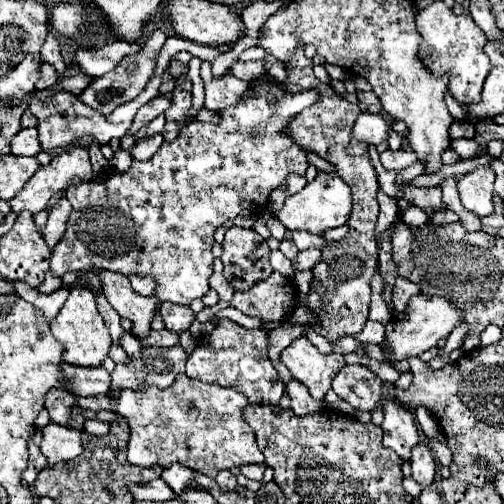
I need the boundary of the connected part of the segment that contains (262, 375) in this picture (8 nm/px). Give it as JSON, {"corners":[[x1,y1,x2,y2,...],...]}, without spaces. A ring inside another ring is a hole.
{"corners":[[219,319,215,329,203,335,187,359,187,377,203,383,231,387,247,397,249,403,279,403,285,385,267,359,267,333,263,329,245,329,231,319]]}

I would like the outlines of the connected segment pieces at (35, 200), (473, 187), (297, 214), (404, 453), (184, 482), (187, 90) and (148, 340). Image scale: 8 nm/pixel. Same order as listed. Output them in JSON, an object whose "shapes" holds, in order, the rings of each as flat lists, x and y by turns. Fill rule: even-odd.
{"shapes":[[[69,147,65,153,55,155,53,161,45,167,41,167,29,181,27,185,19,191,9,201,9,207,13,213,21,211,31,211,39,213,47,207,47,201,67,189,71,185,73,177,85,177,87,181,91,179,91,163,89,163,89,153,83,147]],[[477,167,457,181,459,199,465,209,479,217,493,213,493,181,495,173,491,167]],[[319,171,317,177,309,181,299,193,287,197,285,205,279,211,269,211,269,215,281,221,289,231,305,229,315,235,327,229,345,225,345,221,349,219,349,213,351,213,351,189,337,173,325,173,325,171]],[[395,399,381,403,383,419,383,447,393,449,401,459,411,459,411,449,419,441,419,431,413,413]],[[175,463,175,465,169,465,163,469,161,479,175,491,175,495,181,495,183,489,191,485,193,471,189,467,183,467,181,463]],[[181,77,175,81,171,107,165,111,165,119,177,121,181,129,193,121,191,117,191,79,189,77]],[[151,329,151,333,141,341,143,347,171,347,177,343,179,343,179,335,167,331,167,329,161,329,161,331]]]}

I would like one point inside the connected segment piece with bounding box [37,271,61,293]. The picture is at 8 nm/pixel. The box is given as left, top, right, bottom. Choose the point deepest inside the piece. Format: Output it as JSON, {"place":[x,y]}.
{"place":[51,282]}

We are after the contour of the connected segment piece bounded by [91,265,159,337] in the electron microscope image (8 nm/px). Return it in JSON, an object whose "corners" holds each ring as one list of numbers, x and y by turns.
{"corners":[[91,267,93,271,97,271,101,283,103,283,103,289,105,289,105,297,107,301,111,303,111,307,125,319,131,319,135,325,133,325,133,335,135,337,145,337,149,333,149,321,153,319,155,315,155,307,159,305,157,303,157,297,141,297,137,295,133,289,131,289,131,283,127,277,119,275,119,273,111,273,111,271,105,271,105,269,99,269,99,267]]}

